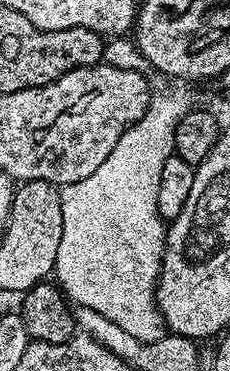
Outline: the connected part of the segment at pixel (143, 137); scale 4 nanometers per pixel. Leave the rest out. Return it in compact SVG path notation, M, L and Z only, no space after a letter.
M161 94L158 98L156 95L145 115L119 136L119 144L111 148L111 156L91 176L60 187L63 236L59 240L56 281L70 303L95 308L99 316L107 316L107 320L119 324L123 332L131 332L140 342L154 342L167 333L165 317L157 311L157 277L167 233L166 219L159 212L159 180L163 164L175 154L175 128L190 109L191 102L181 94Z

